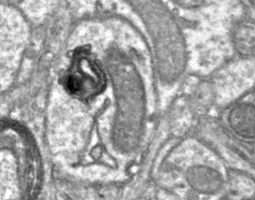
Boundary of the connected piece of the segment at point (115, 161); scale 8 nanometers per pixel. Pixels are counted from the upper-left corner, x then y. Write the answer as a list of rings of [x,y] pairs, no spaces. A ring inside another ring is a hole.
[[[118,16],[81,19],[48,69],[48,77],[45,140],[57,177],[70,184],[126,183],[133,175],[136,160],[144,155],[160,118],[151,53],[141,33]]]

